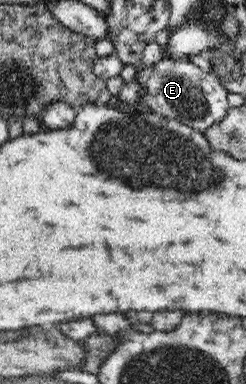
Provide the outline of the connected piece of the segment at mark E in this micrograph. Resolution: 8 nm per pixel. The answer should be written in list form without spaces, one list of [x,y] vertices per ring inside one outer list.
[[[164,58],[151,67],[137,71],[135,80],[145,88],[143,103],[148,105],[153,113],[179,120],[201,132],[215,121],[221,121],[230,107],[227,102],[227,89],[219,77],[211,71],[202,71],[190,61]]]

